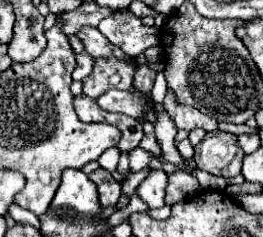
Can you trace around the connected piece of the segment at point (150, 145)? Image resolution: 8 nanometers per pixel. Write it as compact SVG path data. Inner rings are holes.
M145 134L145 136L143 136L143 142L141 142L139 146L141 146L141 148L145 148L147 152L155 154L159 160L163 158L163 150L161 150L161 146L159 146L159 142L157 142L155 134Z

